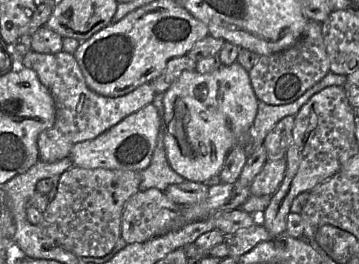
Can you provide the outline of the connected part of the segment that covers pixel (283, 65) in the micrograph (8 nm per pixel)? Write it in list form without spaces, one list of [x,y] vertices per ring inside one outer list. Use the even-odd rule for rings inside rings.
[[[308,20],[302,36],[293,46],[274,54],[260,56],[248,73],[258,100],[270,105],[285,105],[297,100],[329,71],[321,23]]]

